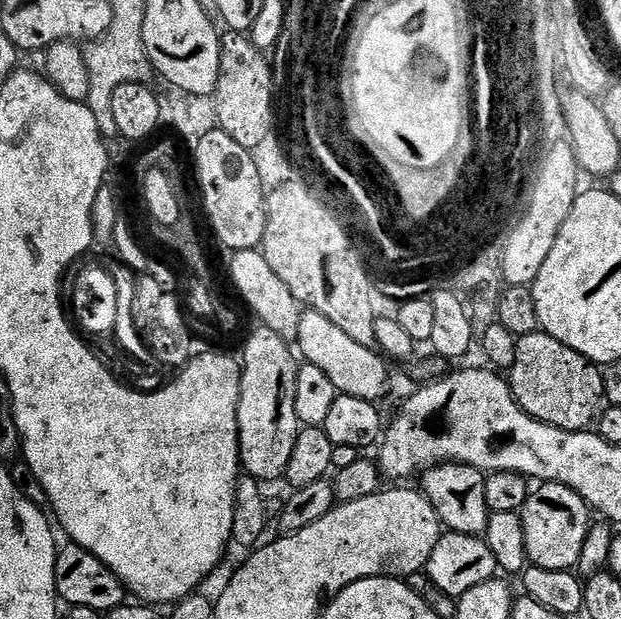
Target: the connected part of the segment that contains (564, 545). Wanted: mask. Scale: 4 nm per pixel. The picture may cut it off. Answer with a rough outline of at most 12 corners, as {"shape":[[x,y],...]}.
{"shape":[[554,481],[520,515],[529,565],[576,566],[591,524],[579,494]]}

